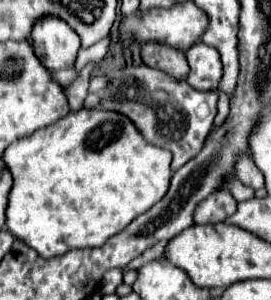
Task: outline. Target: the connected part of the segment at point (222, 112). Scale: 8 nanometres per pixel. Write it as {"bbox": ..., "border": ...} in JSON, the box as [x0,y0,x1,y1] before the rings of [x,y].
{"bbox":[213,92,230,127],"border":[[[219,92],[219,99],[217,103],[218,112],[213,122],[213,127],[217,127],[223,124],[223,122],[225,121],[225,118],[229,114],[229,110],[230,110],[229,103],[230,103],[229,97],[225,93]]]}

